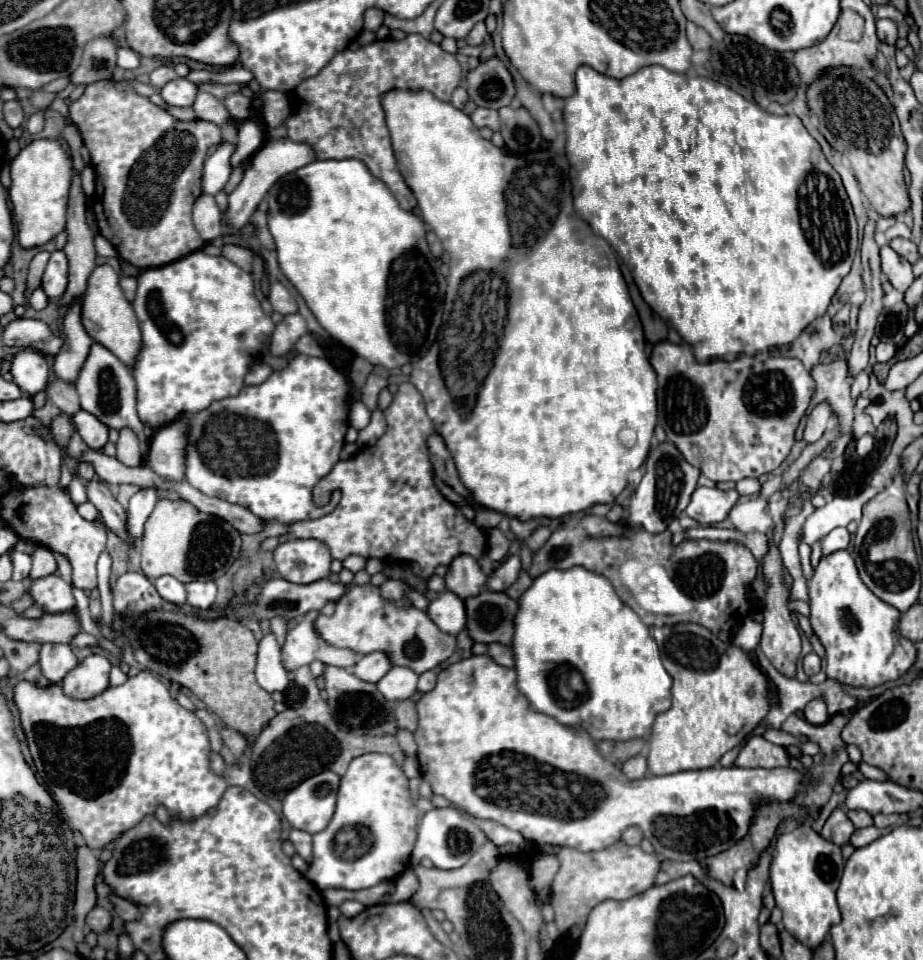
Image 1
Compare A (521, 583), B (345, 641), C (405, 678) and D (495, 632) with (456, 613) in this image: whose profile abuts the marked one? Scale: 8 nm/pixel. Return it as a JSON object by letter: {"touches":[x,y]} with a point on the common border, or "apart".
{"A":"apart","B":{"touches":[438,626]},"C":"apart","D":{"touches":[464,614]}}

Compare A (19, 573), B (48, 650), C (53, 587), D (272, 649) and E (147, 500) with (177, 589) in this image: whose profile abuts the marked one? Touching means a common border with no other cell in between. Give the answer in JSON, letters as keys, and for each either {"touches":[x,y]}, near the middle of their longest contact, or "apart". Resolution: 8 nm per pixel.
{"A":"apart","B":"apart","C":"apart","D":"apart","E":"apart"}

